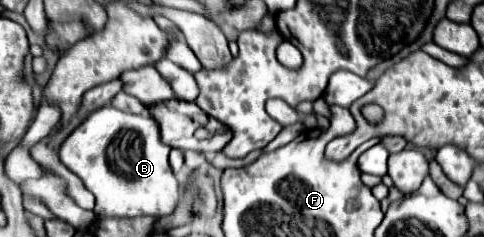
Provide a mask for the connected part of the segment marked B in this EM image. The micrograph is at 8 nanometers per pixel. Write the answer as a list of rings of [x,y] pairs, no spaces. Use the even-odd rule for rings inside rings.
[[[102,106],[76,126],[60,144],[60,162],[72,170],[96,196],[96,216],[168,216],[180,200],[178,180],[168,164],[170,148],[162,144],[154,116],[130,114]]]

